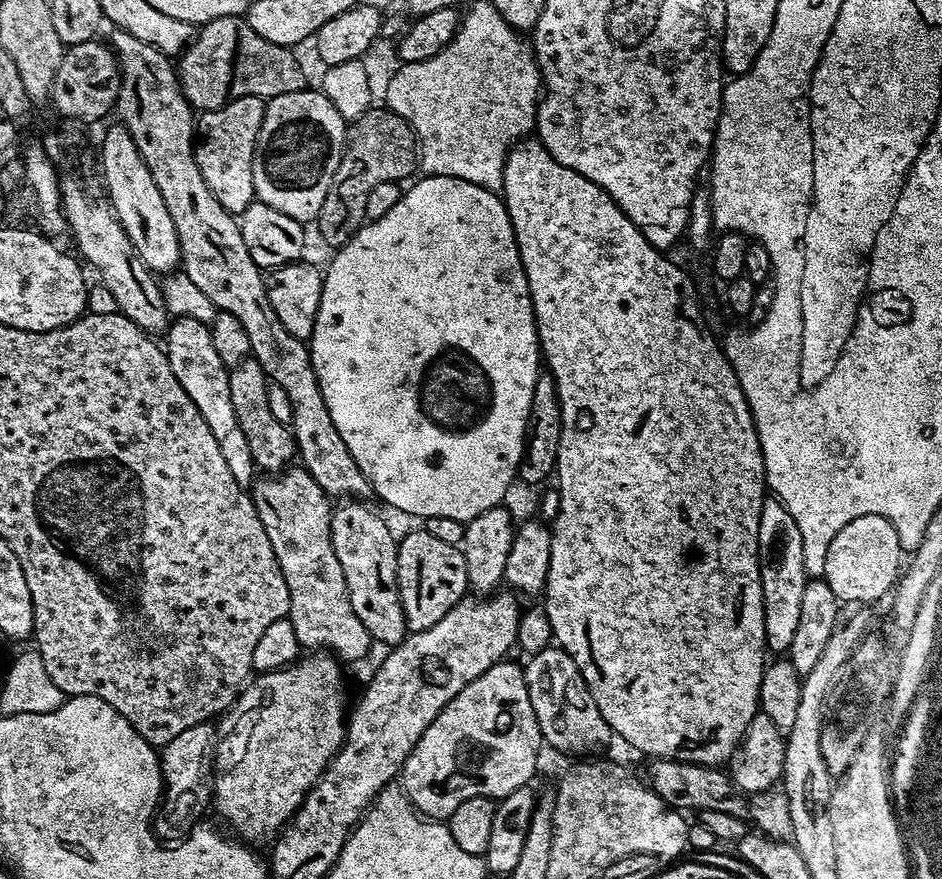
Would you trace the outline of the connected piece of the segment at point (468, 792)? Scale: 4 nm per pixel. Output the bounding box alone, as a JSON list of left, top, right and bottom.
[402,663,542,822]

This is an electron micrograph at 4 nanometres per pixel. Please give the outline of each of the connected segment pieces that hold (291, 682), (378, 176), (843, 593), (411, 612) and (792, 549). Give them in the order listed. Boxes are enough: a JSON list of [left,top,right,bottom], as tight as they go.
[[214,654,346,846],[315,106,418,246],[823,514,902,604],[398,530,469,633],[758,498,809,653]]

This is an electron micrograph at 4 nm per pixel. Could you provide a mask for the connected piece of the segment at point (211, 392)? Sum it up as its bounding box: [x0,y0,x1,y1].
[166,318,254,486]

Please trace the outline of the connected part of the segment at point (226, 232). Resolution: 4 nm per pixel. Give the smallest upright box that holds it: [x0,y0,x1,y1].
[110,30,370,498]

